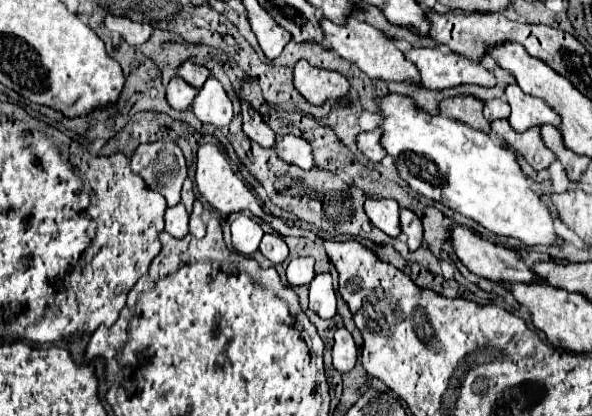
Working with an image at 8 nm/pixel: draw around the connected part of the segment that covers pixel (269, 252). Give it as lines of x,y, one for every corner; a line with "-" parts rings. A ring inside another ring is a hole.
277,233
263,235
261,245
259,245
259,251
261,251
261,253
263,253
263,255
273,263
273,265
283,263
283,261
287,259
287,253
289,253
289,249
287,249
283,237
277,235

